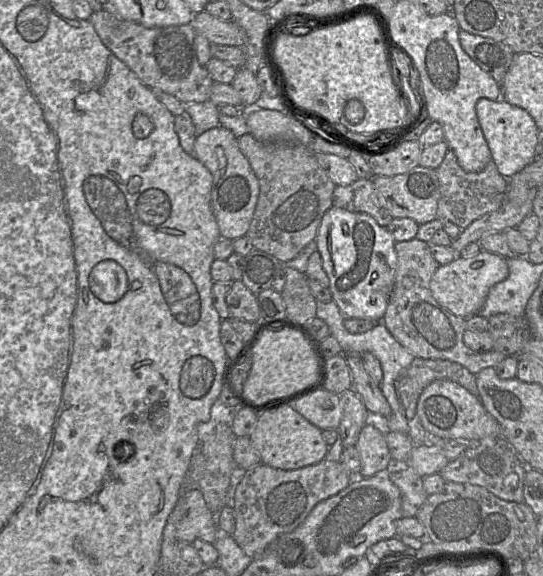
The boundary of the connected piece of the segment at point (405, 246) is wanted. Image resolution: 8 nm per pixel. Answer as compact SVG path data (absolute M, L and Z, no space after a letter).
M414 238L396 242L395 250L397 254L395 281L382 319L393 337L414 357L457 362L475 375L484 368L495 368L503 362L507 356L501 352L496 350L477 352L467 347L463 340L467 319L454 315L432 296L430 281L440 265L434 259L429 243Z

